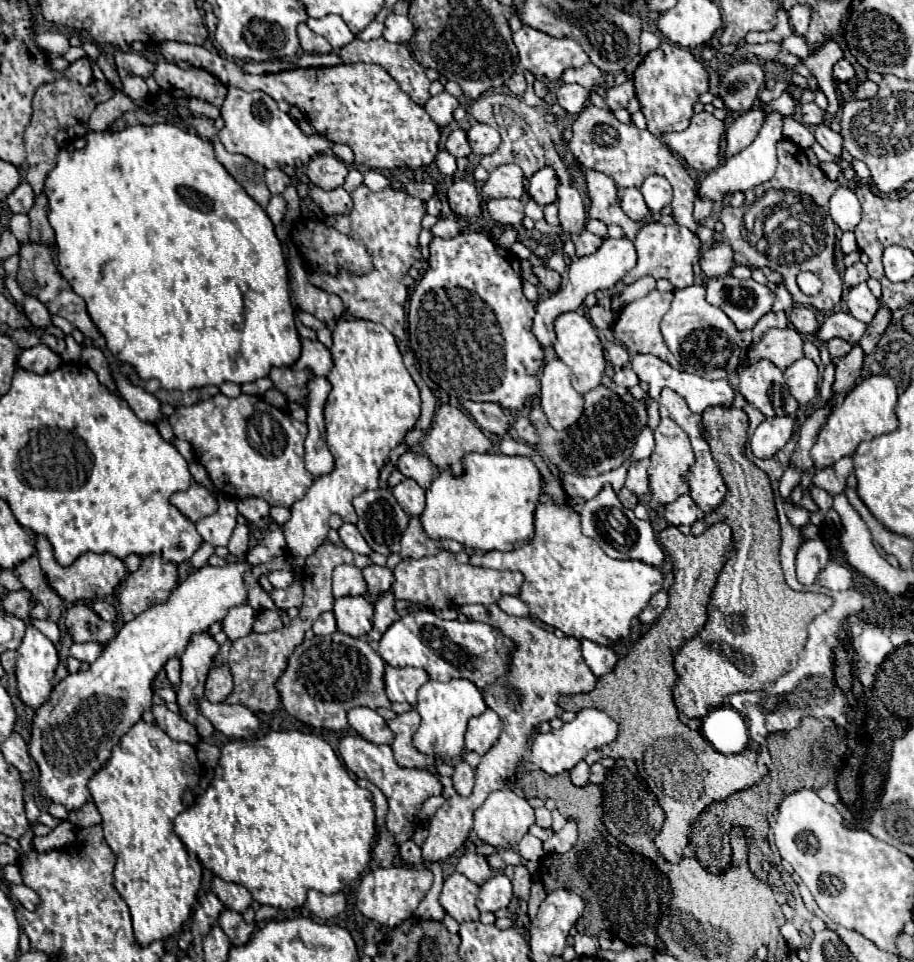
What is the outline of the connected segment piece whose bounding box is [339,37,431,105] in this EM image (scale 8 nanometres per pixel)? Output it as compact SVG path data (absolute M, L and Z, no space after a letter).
M383 37L373 39L373 41L369 41L369 43L353 43L353 41L351 41L349 45L341 47L339 57L341 57L343 63L359 63L359 61L361 61L361 63L377 63L377 65L381 65L381 67L401 85L401 89L403 89L417 105L425 105L425 103L429 101L429 85L431 85L431 81L427 79L425 69L413 59L413 55L409 53L409 49L407 49L405 45L389 43L389 41L385 41Z

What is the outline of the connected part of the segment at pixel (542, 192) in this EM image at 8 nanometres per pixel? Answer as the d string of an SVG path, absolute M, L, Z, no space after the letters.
M543 167L529 179L529 189L527 193L539 203L539 205L549 205L557 199L557 185L559 179L551 167Z

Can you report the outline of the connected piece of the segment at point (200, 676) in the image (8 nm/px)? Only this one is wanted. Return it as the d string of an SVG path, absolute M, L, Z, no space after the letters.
M197 633L181 655L181 685L177 689L179 715L197 729L201 739L211 737L215 731L211 721L203 717L197 705L197 701L203 697L205 679L215 653L219 653L219 645L215 643L215 639L209 637L209 633Z

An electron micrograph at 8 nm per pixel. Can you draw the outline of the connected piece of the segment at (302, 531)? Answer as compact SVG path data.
M339 319L333 329L333 347L331 347L335 365L327 375L331 383L331 393L325 403L325 423L327 423L327 447L335 457L335 469L329 475L321 475L313 481L307 495L291 507L291 519L283 525L287 547L293 555L309 557L313 551L327 539L329 517L333 513L341 515L347 523L357 523L357 513L351 505L353 497L361 495L367 489L379 487L379 471L385 467L389 453L403 441L405 433L411 431L419 419L421 399L415 381L401 361L395 337L379 323L363 319Z

